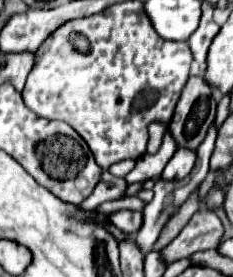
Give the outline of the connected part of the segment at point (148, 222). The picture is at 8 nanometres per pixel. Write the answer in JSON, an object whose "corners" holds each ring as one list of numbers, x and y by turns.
{"corners":[[211,125,209,131,207,131,207,139,203,139,203,143,199,145,195,167,193,167,193,171,191,171,187,177,183,177,183,179,173,179,173,181,163,181,163,179,155,181,155,187,153,187,155,197,153,197,151,203,145,205,145,209,143,209,143,225,141,225,141,229,137,231,137,235,135,235,135,243,137,243,137,247,139,247,143,253,149,253,149,251,153,249,153,243,157,241,157,237,159,237,163,225,167,223,167,219,187,201,187,197,193,193,193,189,205,179,205,175,207,175,207,171,209,171,209,157,211,157,211,153,213,153,215,139,217,139,217,127]]}

